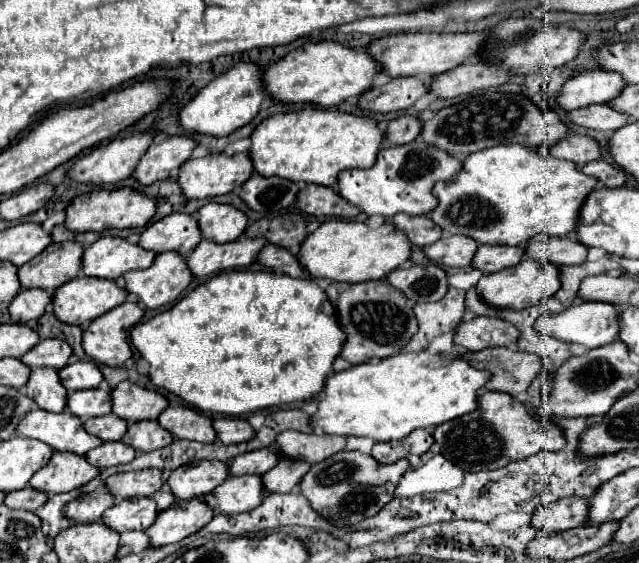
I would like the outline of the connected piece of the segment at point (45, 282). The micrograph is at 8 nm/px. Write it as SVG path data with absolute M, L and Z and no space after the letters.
M54 243L40 257L34 257L18 269L18 281L22 289L54 291L56 287L76 279L80 273L82 245L78 243Z

